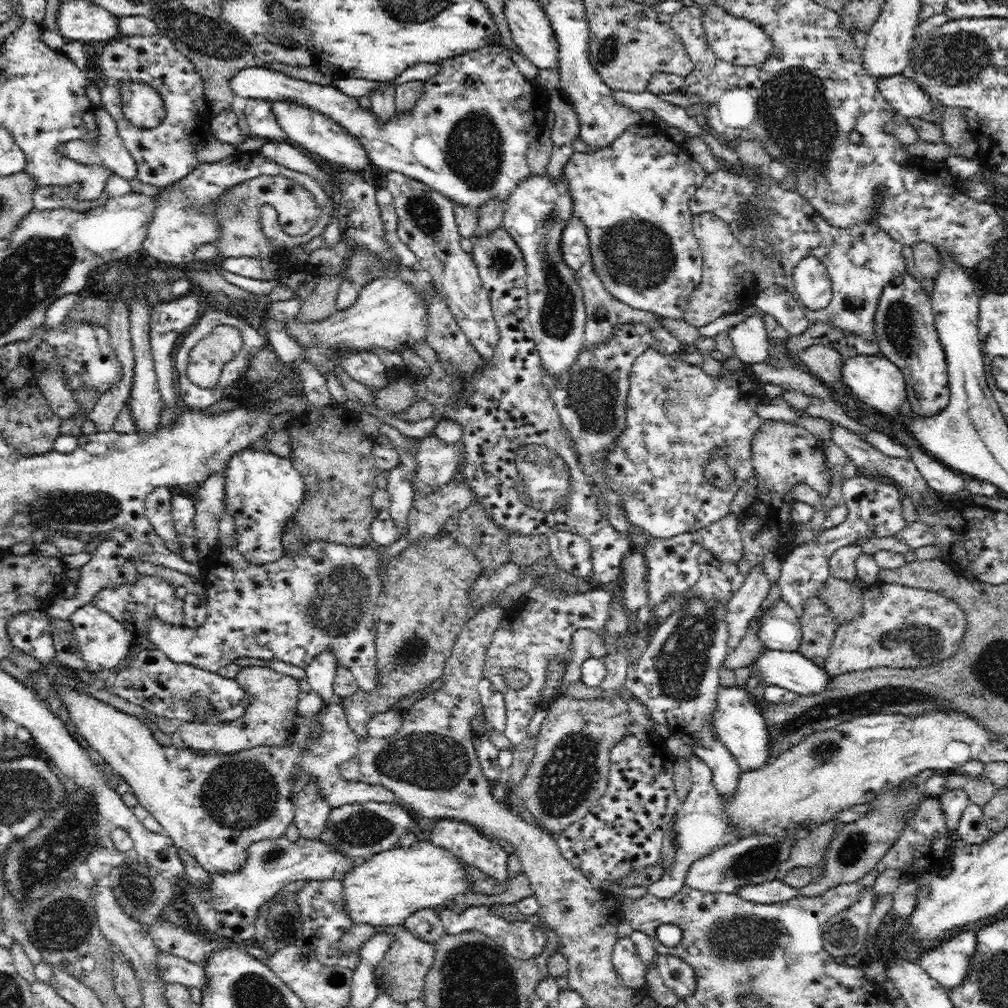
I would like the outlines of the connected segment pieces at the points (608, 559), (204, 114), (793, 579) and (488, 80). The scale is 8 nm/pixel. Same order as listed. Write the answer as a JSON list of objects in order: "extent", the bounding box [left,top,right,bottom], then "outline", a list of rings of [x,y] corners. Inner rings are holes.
[{"extent":[392,227,634,588],"outline":[[[502,227],[493,230],[490,235],[472,236],[470,241],[474,245],[471,256],[479,269],[480,279],[487,291],[499,332],[492,364],[485,366],[474,378],[465,380],[465,392],[469,397],[466,406],[457,407],[455,404],[433,406],[426,399],[415,400],[408,410],[392,415],[413,423],[440,411],[445,418],[459,422],[463,430],[462,441],[465,450],[461,479],[469,484],[475,494],[474,500],[481,504],[492,520],[507,529],[510,534],[548,535],[554,530],[567,530],[583,536],[588,540],[590,547],[591,579],[595,582],[596,588],[609,582],[616,585],[616,582],[621,580],[622,558],[634,548],[634,544],[627,533],[617,531],[609,520],[602,516],[596,503],[597,498],[590,489],[588,476],[579,466],[575,449],[572,450],[568,445],[564,425],[554,400],[550,397],[550,391],[542,384],[546,373],[541,366],[541,358],[534,344],[532,325],[528,318],[527,273],[522,252],[512,236]],[[522,452],[524,454],[530,452],[528,460],[532,462],[530,464],[532,470],[528,470],[528,466],[524,466],[522,470],[518,468],[516,462],[522,462]]]},{"extent":[94,34,212,188],"outline":[[[164,34],[153,36],[120,35],[118,38],[106,42],[102,54],[97,56],[97,62],[94,63],[100,74],[101,105],[116,121],[118,135],[136,161],[137,178],[144,184],[164,188],[174,184],[174,181],[183,178],[188,172],[194,170],[200,163],[196,156],[197,146],[210,136],[209,124],[212,116],[205,99],[203,80],[200,73],[195,69],[194,63],[187,56],[184,56]],[[126,80],[144,82],[153,86],[160,93],[165,104],[166,116],[159,125],[156,125],[156,128],[135,127],[124,117],[122,99],[120,99],[120,84],[126,82]]]},{"extent":[778,473,907,617],"outline":[[[857,473],[852,478],[843,478],[841,492],[849,514],[838,528],[822,529],[816,532],[814,542],[804,542],[794,547],[790,554],[782,559],[781,575],[778,586],[783,598],[796,614],[801,617],[804,612],[804,602],[810,598],[820,597],[820,586],[828,580],[828,560],[842,546],[850,544],[862,546],[872,538],[900,535],[907,526],[902,516],[903,492],[894,482],[874,478],[866,473]]]},{"extent":[230,43,549,209],"outline":[[[494,43],[464,52],[462,56],[452,56],[443,62],[434,76],[424,81],[426,86],[414,108],[406,114],[396,112],[386,124],[379,124],[371,108],[363,108],[358,98],[346,95],[335,86],[311,83],[274,68],[243,68],[232,75],[230,86],[235,94],[247,99],[292,101],[332,118],[362,143],[376,167],[419,180],[462,206],[478,209],[490,198],[497,198],[505,204],[512,190],[530,176],[526,158],[528,147],[548,126],[546,114],[549,108],[539,90],[520,73],[510,51],[504,45]]]}]

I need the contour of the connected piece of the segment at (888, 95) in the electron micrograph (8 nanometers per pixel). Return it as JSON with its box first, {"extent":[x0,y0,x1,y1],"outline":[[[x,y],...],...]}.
{"extent":[875,74,932,120],"outline":[[[896,74],[875,80],[878,91],[894,108],[896,114],[907,118],[932,120],[930,97],[910,77]]]}

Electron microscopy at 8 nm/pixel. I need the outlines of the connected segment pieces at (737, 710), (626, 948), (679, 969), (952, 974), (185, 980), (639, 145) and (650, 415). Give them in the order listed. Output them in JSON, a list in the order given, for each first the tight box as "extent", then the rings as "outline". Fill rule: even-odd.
[{"extent":[711,686,772,772],"outline":[[[746,686],[718,690],[716,702],[717,708],[711,719],[711,732],[736,758],[742,772],[763,768],[764,764],[768,764],[772,759],[771,737],[761,714],[761,706],[751,696]]]},{"extent":[612,937,646,991],"outline":[[[630,937],[618,938],[613,948],[612,962],[622,984],[634,991],[646,991],[646,965],[640,959]]]},{"extent":[654,954,697,1000],"outline":[[[656,954],[654,962],[666,987],[674,991],[680,1000],[694,994],[697,978],[694,969],[688,963],[680,957],[667,954]]]},{"extent":[918,929,976,989],"outline":[[[962,929],[944,938],[940,948],[923,951],[918,964],[944,989],[954,989],[963,984],[974,952],[976,932]]]},{"extent":[158,948,208,989],"outline":[[[158,948],[158,975],[166,984],[180,983],[188,989],[204,989],[208,984],[208,975],[203,964],[166,954]]]},{"extent":[563,121,707,318],"outline":[[[643,121],[640,124],[632,124],[610,146],[606,146],[602,150],[596,152],[574,152],[563,166],[563,179],[566,181],[572,197],[573,216],[579,218],[588,229],[590,251],[592,251],[590,260],[592,260],[592,265],[594,265],[594,271],[602,279],[603,285],[610,292],[610,295],[616,297],[628,307],[639,309],[640,311],[653,312],[660,317],[681,318],[686,308],[688,308],[688,300],[690,300],[692,292],[696,290],[696,286],[700,284],[703,276],[703,257],[698,240],[694,235],[693,214],[689,209],[689,202],[696,189],[704,184],[707,172],[694,160],[693,156],[688,152],[688,148],[684,146],[678,147],[674,143],[673,136],[674,133],[667,132],[667,128],[661,123]]]},{"extent":[602,346,767,539],"outline":[[[653,346],[636,358],[628,379],[626,428],[614,446],[602,454],[602,459],[606,459],[606,483],[620,495],[622,502],[618,505],[627,513],[634,528],[652,537],[667,539],[682,532],[699,531],[730,514],[733,496],[752,476],[752,438],[764,424],[764,419],[756,414],[756,405],[767,399],[758,391],[762,383],[752,381],[754,374],[744,374],[740,371],[734,376],[723,370],[720,378],[714,378],[705,374],[701,366],[682,360],[680,351],[660,354]],[[716,450],[725,455],[733,472],[732,482],[723,489],[708,483],[704,477],[710,452]]]}]

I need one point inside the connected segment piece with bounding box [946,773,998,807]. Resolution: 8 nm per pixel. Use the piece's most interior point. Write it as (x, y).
(980, 790)

